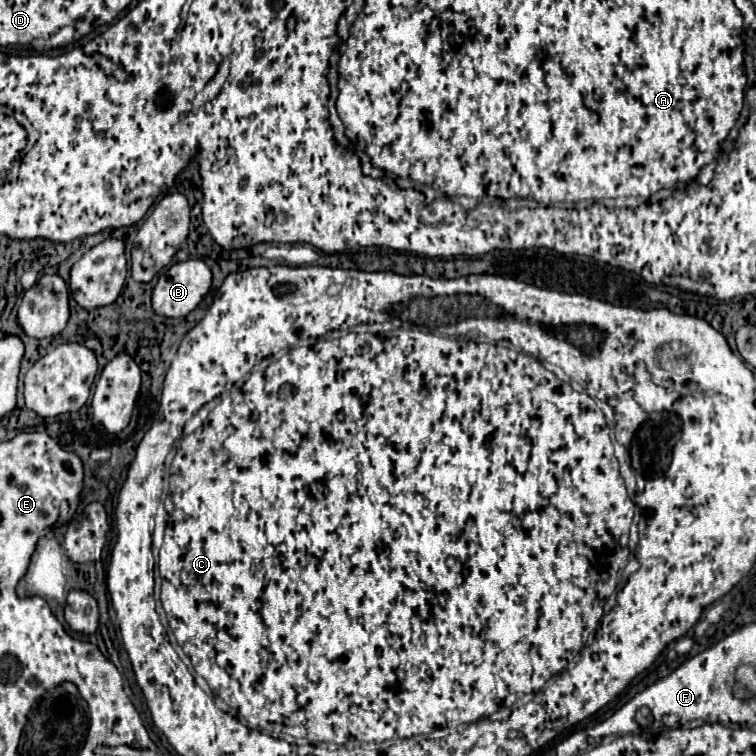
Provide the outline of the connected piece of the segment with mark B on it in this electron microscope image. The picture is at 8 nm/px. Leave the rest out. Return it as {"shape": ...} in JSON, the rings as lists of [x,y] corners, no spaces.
{"shape":[[[200,259],[170,265],[152,291],[152,307],[164,317],[186,317],[210,291],[212,273]]]}

